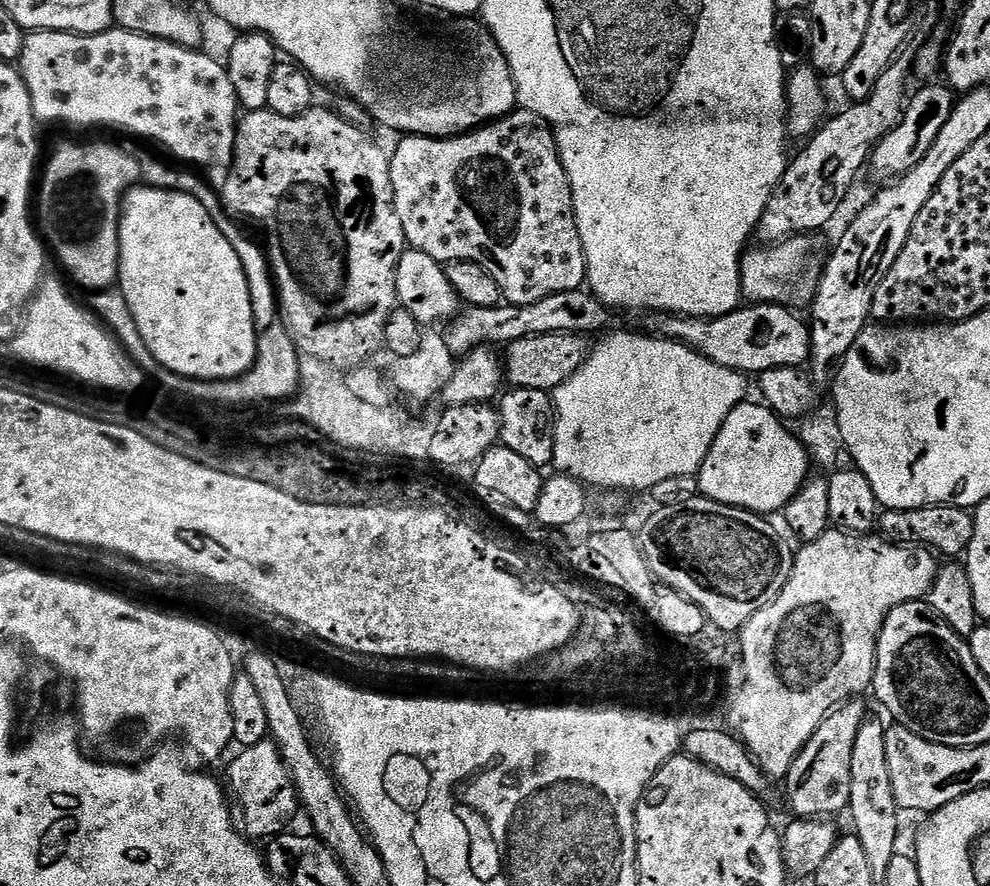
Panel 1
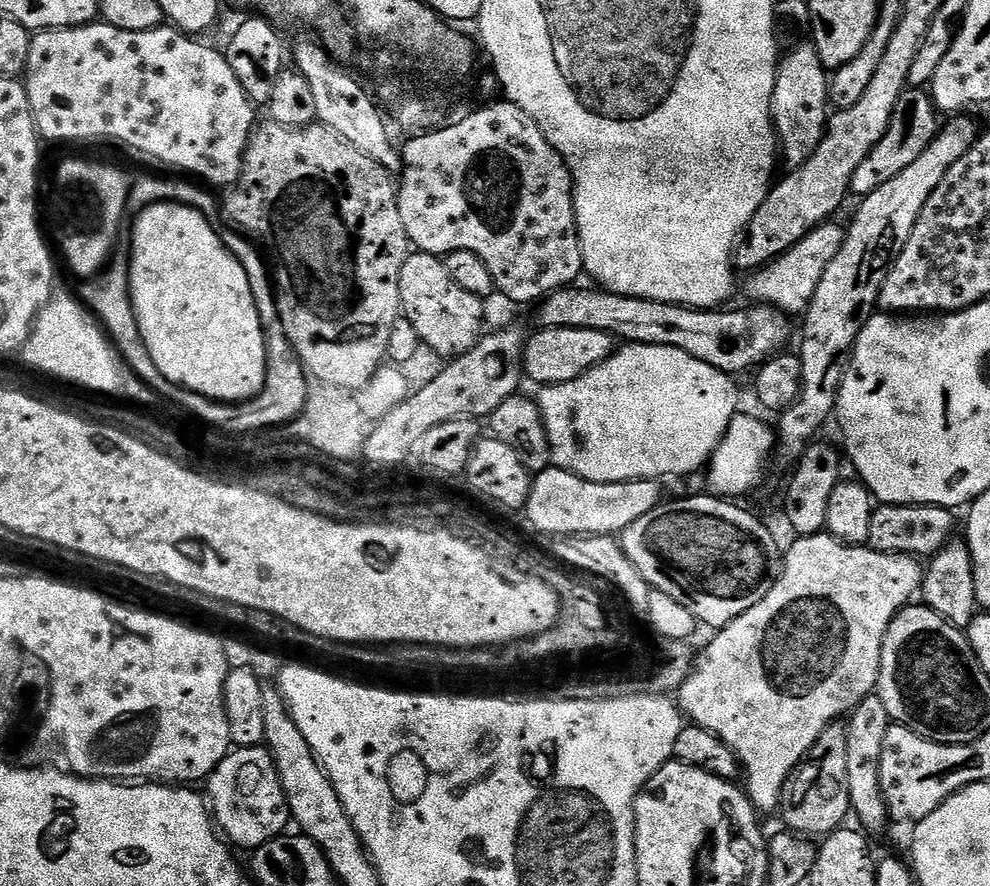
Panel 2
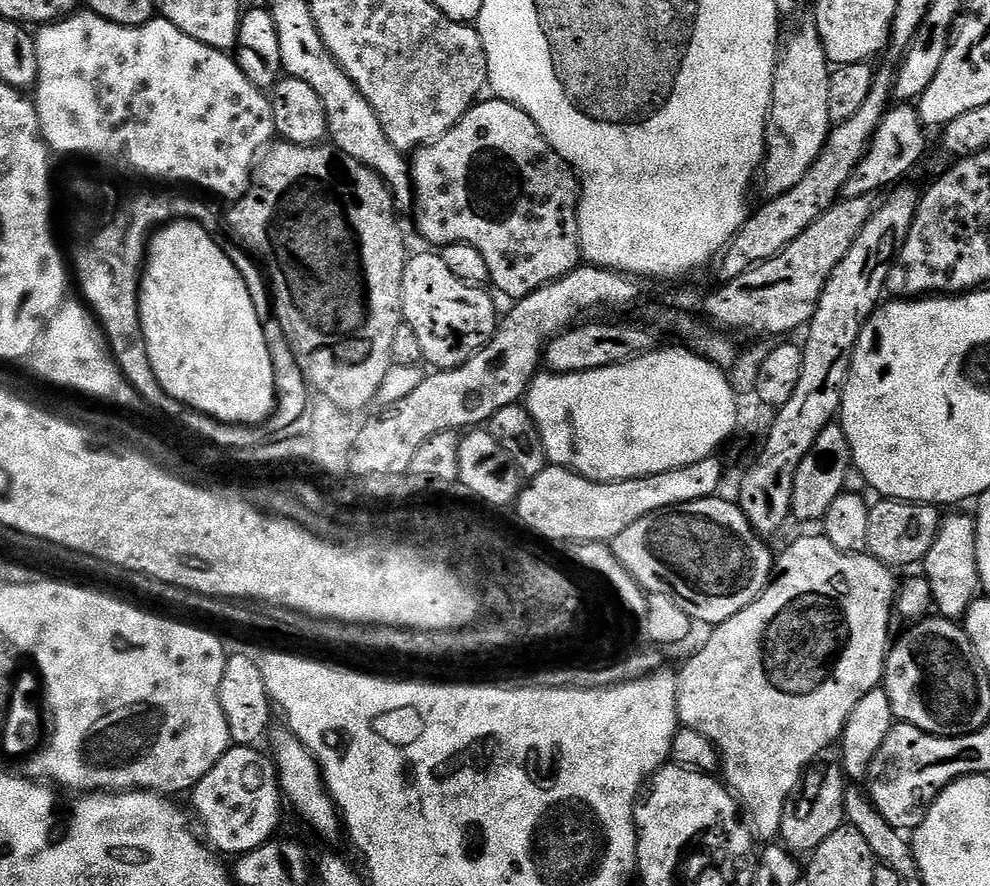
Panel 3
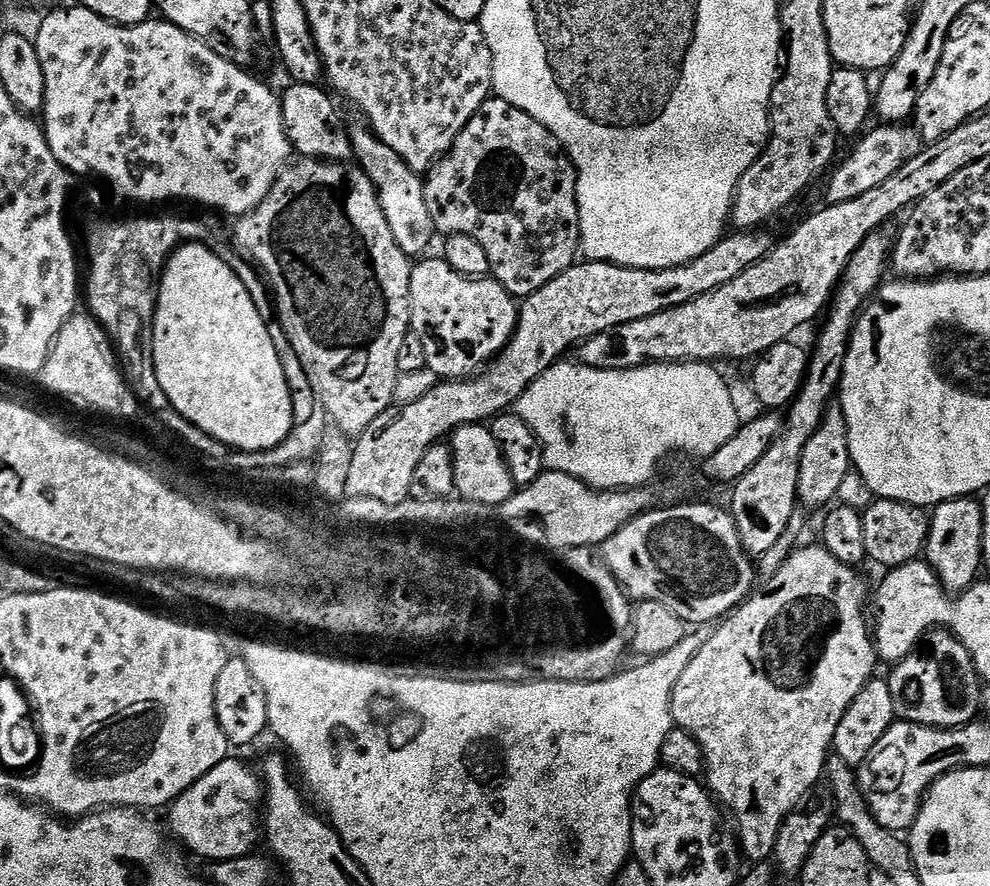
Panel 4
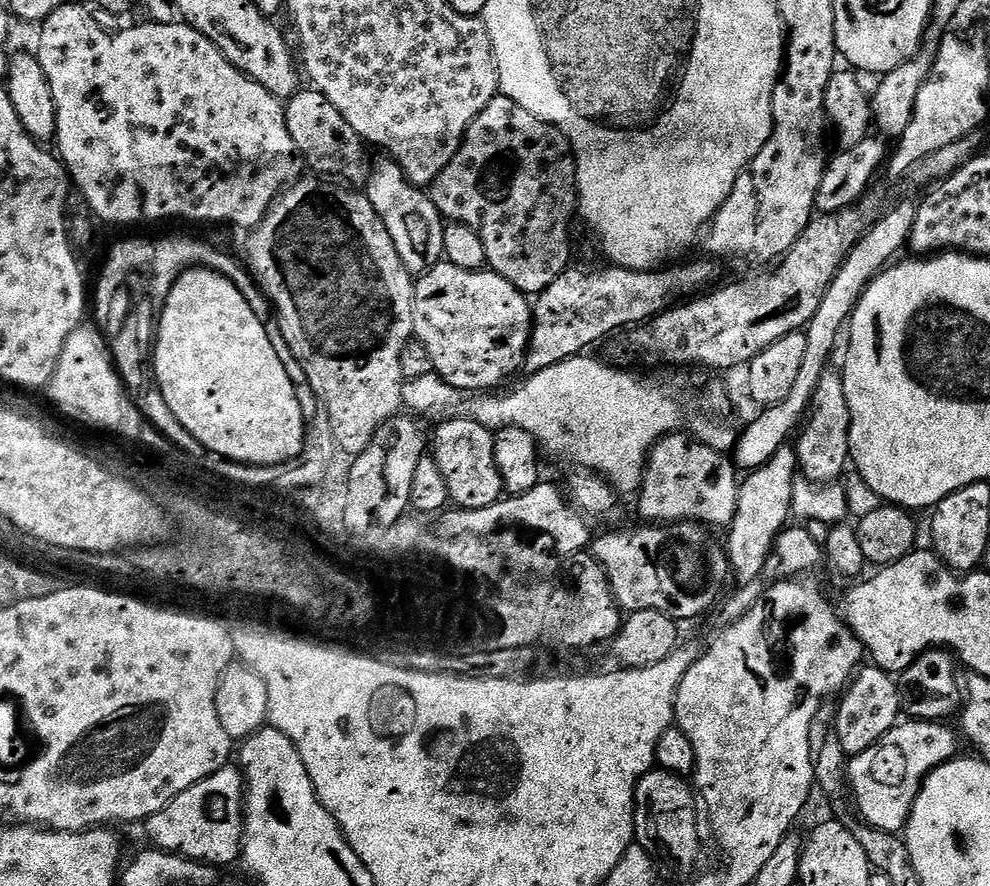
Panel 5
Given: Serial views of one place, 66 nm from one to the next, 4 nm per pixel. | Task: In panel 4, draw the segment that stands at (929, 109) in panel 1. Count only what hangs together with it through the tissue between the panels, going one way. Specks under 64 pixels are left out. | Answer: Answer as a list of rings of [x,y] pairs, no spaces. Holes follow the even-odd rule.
[[[884,122],[879,126],[881,128],[869,127],[855,141],[857,144],[853,146],[852,153],[844,161],[841,159],[831,169],[832,177],[829,178],[828,189],[824,192],[825,201],[828,204],[850,202],[850,198],[858,198],[862,194],[874,190],[874,186],[886,182],[886,178],[890,178],[895,172],[902,170],[902,166],[906,166],[906,162],[910,162],[910,158],[914,158],[914,154],[918,150],[918,133],[915,127],[904,122]]]

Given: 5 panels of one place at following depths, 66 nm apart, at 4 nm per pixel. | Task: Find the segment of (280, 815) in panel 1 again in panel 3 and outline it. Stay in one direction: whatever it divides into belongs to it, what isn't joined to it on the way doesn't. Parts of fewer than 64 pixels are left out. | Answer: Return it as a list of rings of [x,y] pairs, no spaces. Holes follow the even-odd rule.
[[[233,746],[228,753],[217,762],[214,770],[206,774],[206,778],[199,780],[190,793],[192,799],[191,811],[194,820],[200,823],[199,831],[203,839],[217,853],[229,858],[244,856],[250,850],[258,850],[266,841],[273,839],[280,828],[280,804],[282,808],[282,793],[280,783],[276,777],[276,766],[272,762],[271,755],[260,753],[256,746]]]

